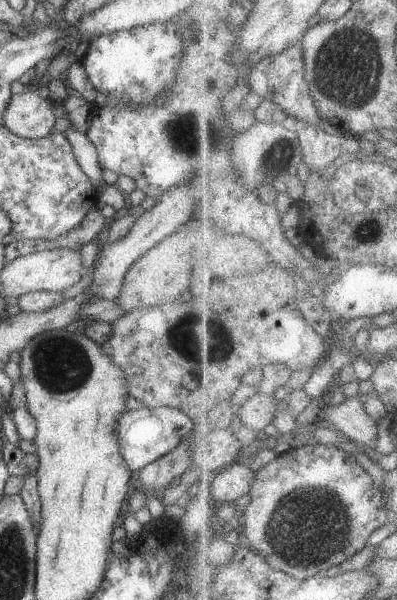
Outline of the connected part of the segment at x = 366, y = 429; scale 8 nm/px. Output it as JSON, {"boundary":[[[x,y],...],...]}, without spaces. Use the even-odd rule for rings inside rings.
{"boundary":[[[350,391],[341,405],[334,406],[327,399],[324,412],[335,428],[344,432],[348,438],[375,449],[378,448],[380,428],[378,422],[366,412],[362,401],[361,397]]]}

